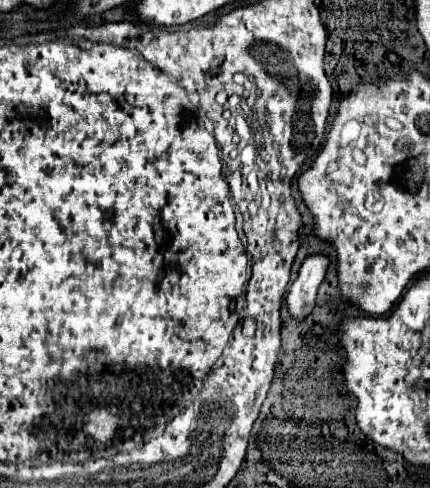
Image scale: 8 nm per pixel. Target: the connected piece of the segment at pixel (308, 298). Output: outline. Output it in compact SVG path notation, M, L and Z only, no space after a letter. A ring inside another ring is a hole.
M311 255L303 261L299 275L295 283L289 287L289 293L285 299L291 321L303 323L311 315L315 307L315 295L321 281L325 279L327 267L329 267L329 259L323 255Z

